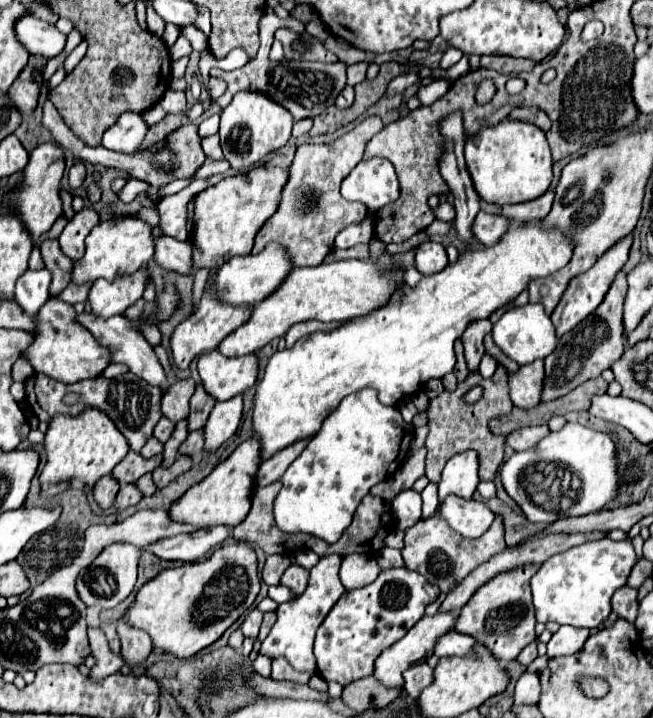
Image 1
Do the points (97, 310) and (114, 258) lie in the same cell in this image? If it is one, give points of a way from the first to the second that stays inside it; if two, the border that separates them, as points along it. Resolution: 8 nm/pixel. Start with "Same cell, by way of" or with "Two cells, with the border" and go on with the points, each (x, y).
Two cells, with the border (91, 283), (100, 278), (114, 281), (117, 277), (132, 275), (140, 268), (147, 267)

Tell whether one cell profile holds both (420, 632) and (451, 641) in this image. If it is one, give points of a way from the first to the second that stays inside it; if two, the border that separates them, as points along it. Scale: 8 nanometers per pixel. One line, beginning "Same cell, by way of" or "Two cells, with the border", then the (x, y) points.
Two cells, with the border (433, 654), (434, 646), (436, 645), (436, 640), (442, 634), (445, 634), (446, 632), (449, 632), (450, 630), (454, 629)

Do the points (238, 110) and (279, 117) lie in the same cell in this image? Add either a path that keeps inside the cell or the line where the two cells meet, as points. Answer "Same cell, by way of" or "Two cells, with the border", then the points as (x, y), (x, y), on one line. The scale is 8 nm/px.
Same cell, by way of (258, 123)

